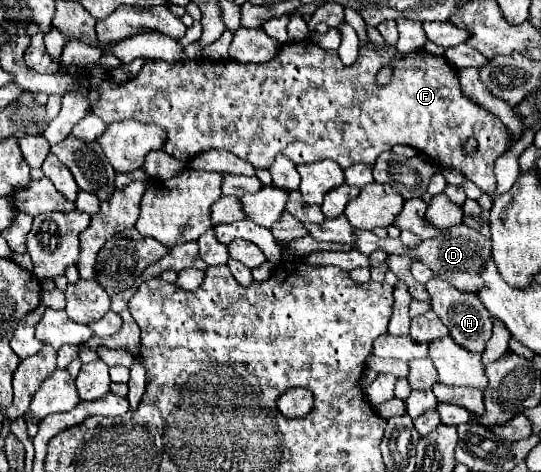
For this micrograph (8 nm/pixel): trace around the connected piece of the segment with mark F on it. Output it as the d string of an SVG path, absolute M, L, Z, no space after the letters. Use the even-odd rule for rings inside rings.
M299 41L299 43L285 43L281 49L279 49L279 55L275 55L275 59L267 61L267 63L261 63L261 65L255 65L255 63L239 63L239 61L231 61L231 59L225 59L225 61L181 61L181 63L167 63L167 61L153 61L149 59L137 77L121 83L121 85L113 85L109 79L105 79L101 85L99 85L99 101L93 105L91 109L97 117L101 117L107 125L113 123L113 121L121 121L121 119L135 119L139 123L155 123L159 127L163 127L167 131L167 143L165 143L165 151L177 159L191 159L203 151L211 151L211 149L223 149L223 151L229 151L245 161L249 161L255 169L269 169L271 163L275 161L275 155L277 153L283 153L285 157L289 157L293 163L315 163L319 159L333 159L335 163L339 163L343 169L351 167L351 165L357 165L357 163L365 163L365 165L373 165L375 159L383 153L383 151L389 151L393 145L401 143L401 145L409 145L413 149L417 149L419 153L423 153L431 163L435 163L437 167L441 169L459 169L465 173L465 177L469 181L473 181L477 187L481 187L485 193L493 193L495 191L495 175L493 175L493 163L499 155L503 155L503 151L507 149L507 143L509 143L509 133L507 133L507 127L503 127L503 123L489 111L485 111L483 107L471 103L459 89L459 79L457 79L457 71L443 59L443 57L435 57L435 55L429 55L427 51L417 51L417 53L411 53L411 55L405 55L405 59L399 59L395 57L395 47L383 47L383 49L375 49L371 43L365 45L365 49L361 49L361 55L359 59L345 67L337 55L337 51L325 51L321 49L319 45L311 43L311 41ZM385 63L391 63L395 67L393 71L393 79L389 85L385 87L377 87L375 85L375 75L379 73L379 69L385 65ZM469 137L475 137L479 147L477 147L477 153L473 155L465 155L461 151L461 145L465 139Z

